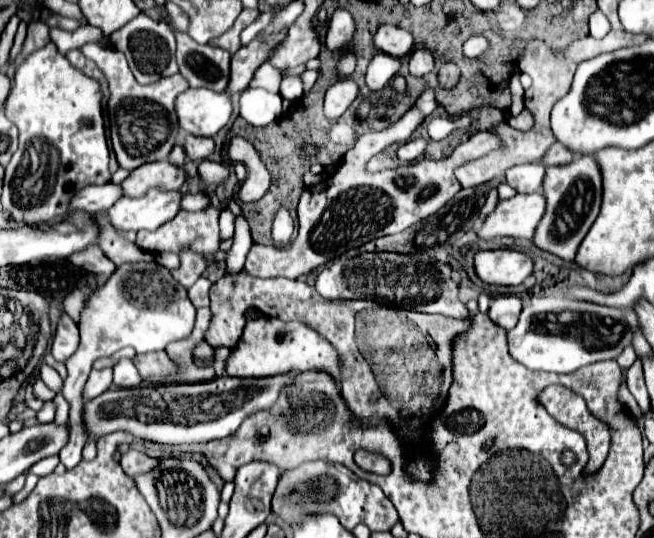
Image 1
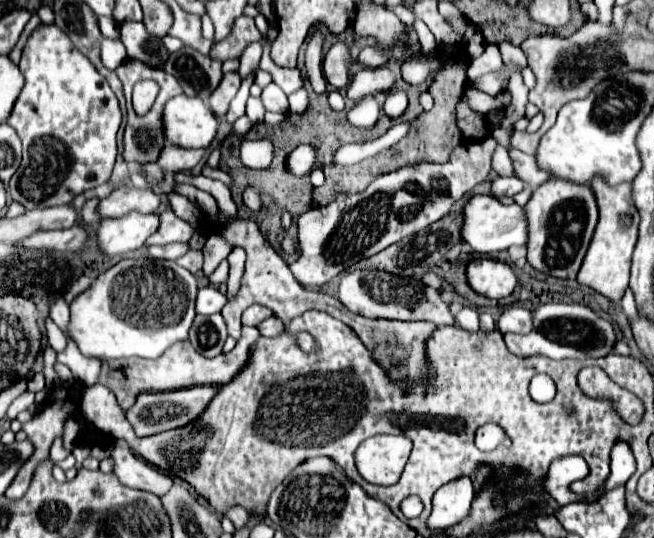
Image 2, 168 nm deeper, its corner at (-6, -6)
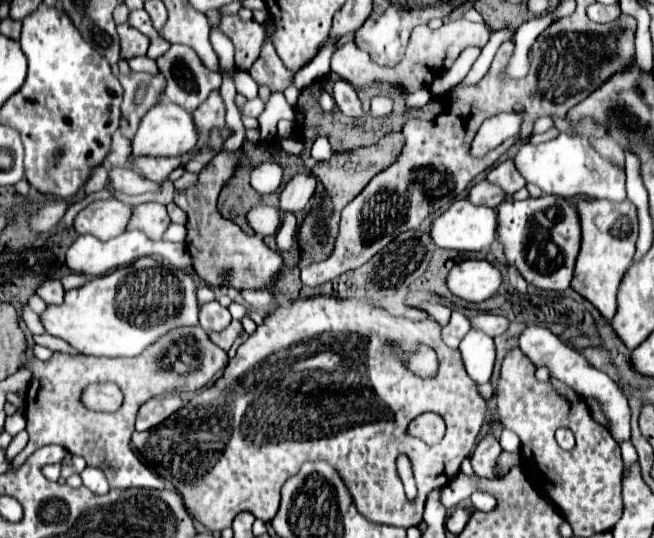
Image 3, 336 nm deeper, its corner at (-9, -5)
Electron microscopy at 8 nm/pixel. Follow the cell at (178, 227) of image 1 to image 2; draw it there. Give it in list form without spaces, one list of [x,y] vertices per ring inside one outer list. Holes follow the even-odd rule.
[[[172,209],[160,213],[158,231],[146,241],[148,245],[168,245],[168,243],[188,242],[195,229],[186,221],[178,219]]]

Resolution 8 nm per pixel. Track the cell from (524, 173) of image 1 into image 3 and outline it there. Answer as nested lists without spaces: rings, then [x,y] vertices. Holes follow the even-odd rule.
[[[481,180],[481,182],[477,182],[477,184],[471,188],[469,200],[475,202],[475,204],[485,204],[485,206],[495,208],[495,206],[499,206],[501,202],[507,200],[507,194],[501,190],[501,186],[493,186],[493,184]]]

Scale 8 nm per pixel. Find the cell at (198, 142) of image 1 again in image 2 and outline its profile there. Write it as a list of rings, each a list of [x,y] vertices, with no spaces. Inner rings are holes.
[[[164,145],[158,155],[158,165],[162,171],[190,171],[204,159],[204,149],[182,149],[174,145]]]

